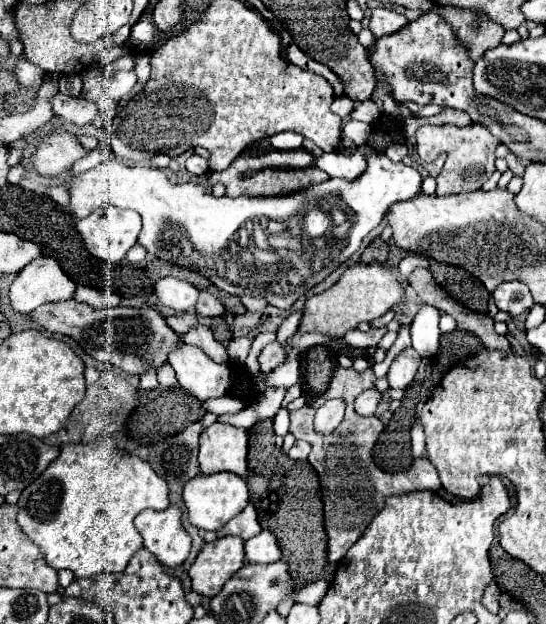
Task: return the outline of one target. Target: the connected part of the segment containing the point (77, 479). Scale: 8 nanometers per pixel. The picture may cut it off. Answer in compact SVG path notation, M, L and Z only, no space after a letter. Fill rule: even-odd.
M101 437L89 445L65 445L61 455L45 469L35 483L31 483L17 501L17 523L23 533L43 551L47 563L53 569L71 569L75 577L93 577L99 573L121 573L129 559L143 547L143 539L137 533L133 519L145 511L163 511L169 507L167 483L153 473L147 461L125 455L109 437Z

